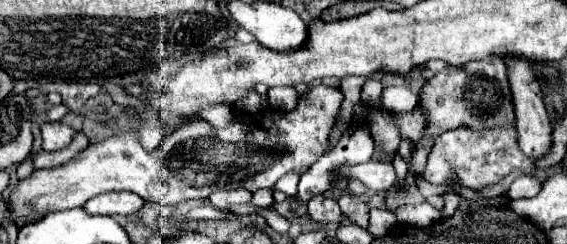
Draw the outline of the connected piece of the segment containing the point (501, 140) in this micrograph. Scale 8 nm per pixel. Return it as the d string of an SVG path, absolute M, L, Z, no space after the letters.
M462 124L456 130L448 130L440 136L432 136L430 140L432 140L432 150L428 154L428 162L422 172L422 176L430 184L458 180L468 188L482 192L484 188L500 184L512 172L532 174L536 170L534 160L530 160L530 156L524 156L524 152L518 148L518 142L512 138L510 126L500 126L492 130L472 130Z

